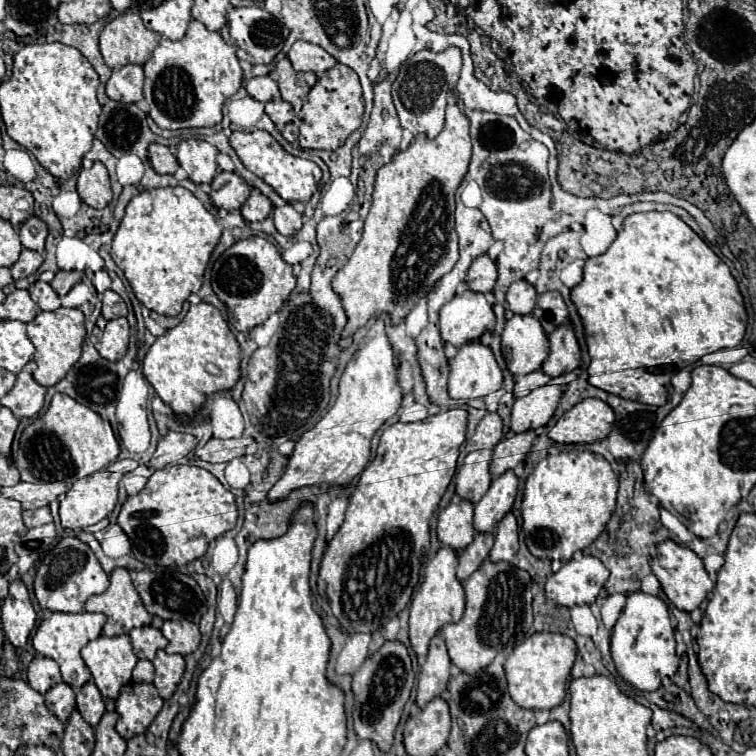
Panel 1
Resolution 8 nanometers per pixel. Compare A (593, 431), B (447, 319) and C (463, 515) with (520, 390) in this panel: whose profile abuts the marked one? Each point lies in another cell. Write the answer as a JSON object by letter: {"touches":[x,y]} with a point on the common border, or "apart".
{"A":"apart","B":"apart","C":"apart"}

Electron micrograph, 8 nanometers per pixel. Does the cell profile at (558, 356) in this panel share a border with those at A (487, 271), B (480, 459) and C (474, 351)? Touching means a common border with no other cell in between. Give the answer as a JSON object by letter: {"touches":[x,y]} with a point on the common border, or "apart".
{"A":"apart","B":"apart","C":"apart"}

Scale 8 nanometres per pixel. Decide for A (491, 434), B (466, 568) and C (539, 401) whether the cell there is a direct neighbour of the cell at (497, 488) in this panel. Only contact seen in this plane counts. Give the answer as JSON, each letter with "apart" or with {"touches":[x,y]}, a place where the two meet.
{"A":"apart","B":{"touches":[485,532]},"C":"apart"}

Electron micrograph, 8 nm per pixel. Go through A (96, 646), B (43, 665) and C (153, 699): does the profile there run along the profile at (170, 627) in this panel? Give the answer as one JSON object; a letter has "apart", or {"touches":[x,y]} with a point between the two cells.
{"A":"apart","B":"apart","C":"apart"}

